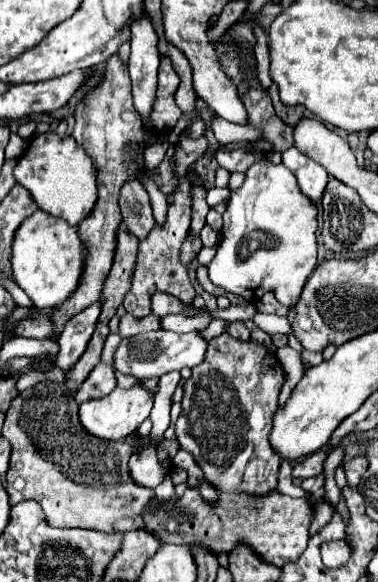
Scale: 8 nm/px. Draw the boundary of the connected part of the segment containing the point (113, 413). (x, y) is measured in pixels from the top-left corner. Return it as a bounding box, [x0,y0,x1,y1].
[79,386,153,440]

